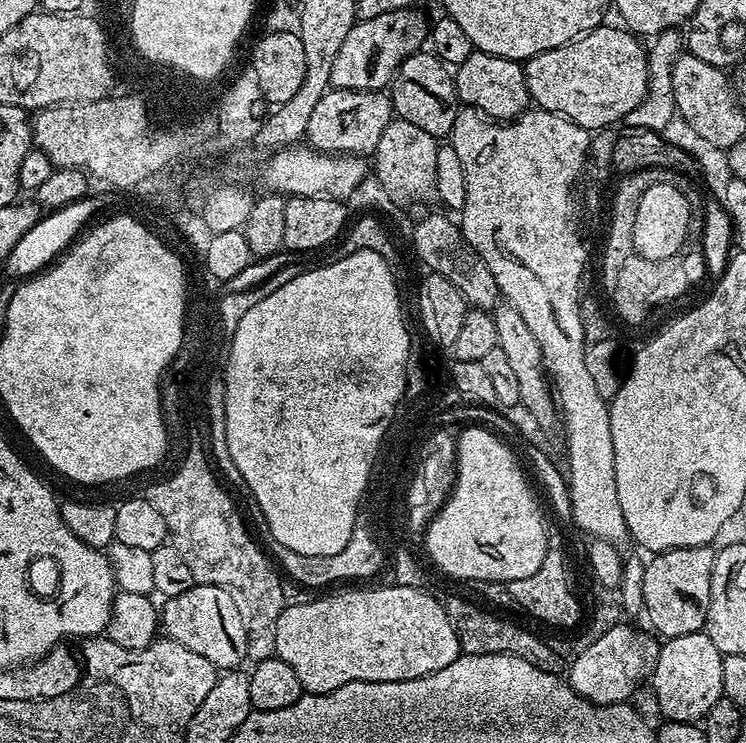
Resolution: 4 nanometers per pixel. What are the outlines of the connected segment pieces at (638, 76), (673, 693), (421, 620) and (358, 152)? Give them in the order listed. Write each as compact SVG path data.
M608 27L595 28L578 40L523 61L528 98L535 107L557 112L589 130L608 130L642 102L648 92L645 45L627 27Z
M707 632L669 636L661 643L658 662L650 677L656 704L665 721L695 724L704 716L724 694L722 686L722 666L724 655L710 642Z
M393 583L390 588L364 588L368 586L356 586L353 592L340 592L337 596L324 596L321 600L308 600L305 604L289 603L278 614L278 630L276 631L276 656L290 670L294 670L298 682L302 682L305 693L326 694L330 690L338 690L338 686L346 686L346 682L406 682L410 678L422 678L426 674L434 674L434 670L442 670L442 666L450 666L462 653L458 634L448 617L448 609L440 604L423 588L411 588L410 586Z
M330 87L311 111L306 140L319 152L368 158L375 153L378 138L382 138L382 130L386 130L392 119L392 98L387 91L367 92Z

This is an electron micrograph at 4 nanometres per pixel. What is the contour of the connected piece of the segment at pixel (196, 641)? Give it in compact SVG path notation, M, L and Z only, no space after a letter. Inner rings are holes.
M197 584L183 594L167 597L162 604L162 628L171 639L182 642L194 654L202 654L202 658L214 665L218 670L236 670L245 663L248 655L248 639L246 638L246 626L242 626L242 614L238 614L238 606L234 606L234 598L226 590L209 584Z

